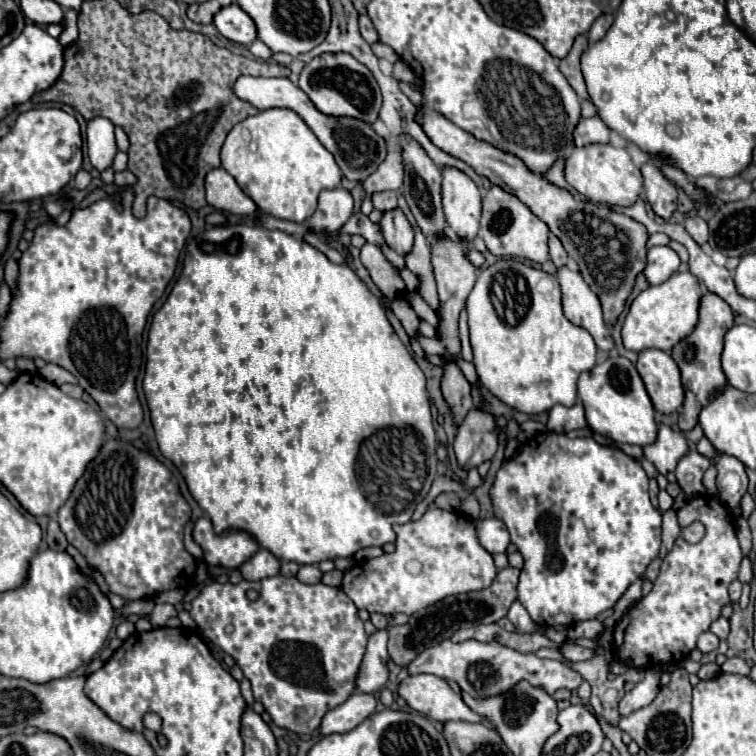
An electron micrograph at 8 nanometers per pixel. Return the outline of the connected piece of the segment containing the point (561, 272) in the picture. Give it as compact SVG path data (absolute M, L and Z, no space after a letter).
M568 266L558 268L558 282L562 288L562 306L564 316L572 320L576 326L586 328L594 340L596 346L604 352L614 348L614 340L610 336L610 330L606 328L602 320L602 308L598 296L590 290L590 286L584 282L582 274L578 270L572 270Z

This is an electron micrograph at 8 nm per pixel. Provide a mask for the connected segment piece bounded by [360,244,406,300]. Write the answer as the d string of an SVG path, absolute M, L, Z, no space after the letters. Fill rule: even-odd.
M364 244L362 250L360 250L360 258L362 258L362 264L368 268L374 284L380 288L380 292L394 300L406 286L400 278L400 274L394 270L394 266L382 256L380 248L374 246L374 244Z

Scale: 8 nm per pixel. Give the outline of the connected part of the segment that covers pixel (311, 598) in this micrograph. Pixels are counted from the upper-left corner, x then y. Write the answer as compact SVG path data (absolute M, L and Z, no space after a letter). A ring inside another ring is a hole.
M280 574L260 582L210 582L202 586L198 596L192 600L190 614L198 628L214 644L236 660L252 684L254 698L264 704L266 712L272 716L272 722L280 728L286 728L294 734L312 734L320 728L324 714L344 704L356 690L356 678L366 654L368 634L358 618L358 608L342 588L326 586L322 582L308 586L298 582L294 576L286 578ZM250 588L260 592L258 600L248 600L246 594Z

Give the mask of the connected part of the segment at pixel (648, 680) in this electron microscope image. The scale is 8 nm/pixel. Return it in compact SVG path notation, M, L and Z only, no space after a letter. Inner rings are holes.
M646 670L646 678L638 682L630 692L624 694L624 698L618 704L620 716L628 716L634 710L640 710L648 706L660 690L660 672L658 670Z

